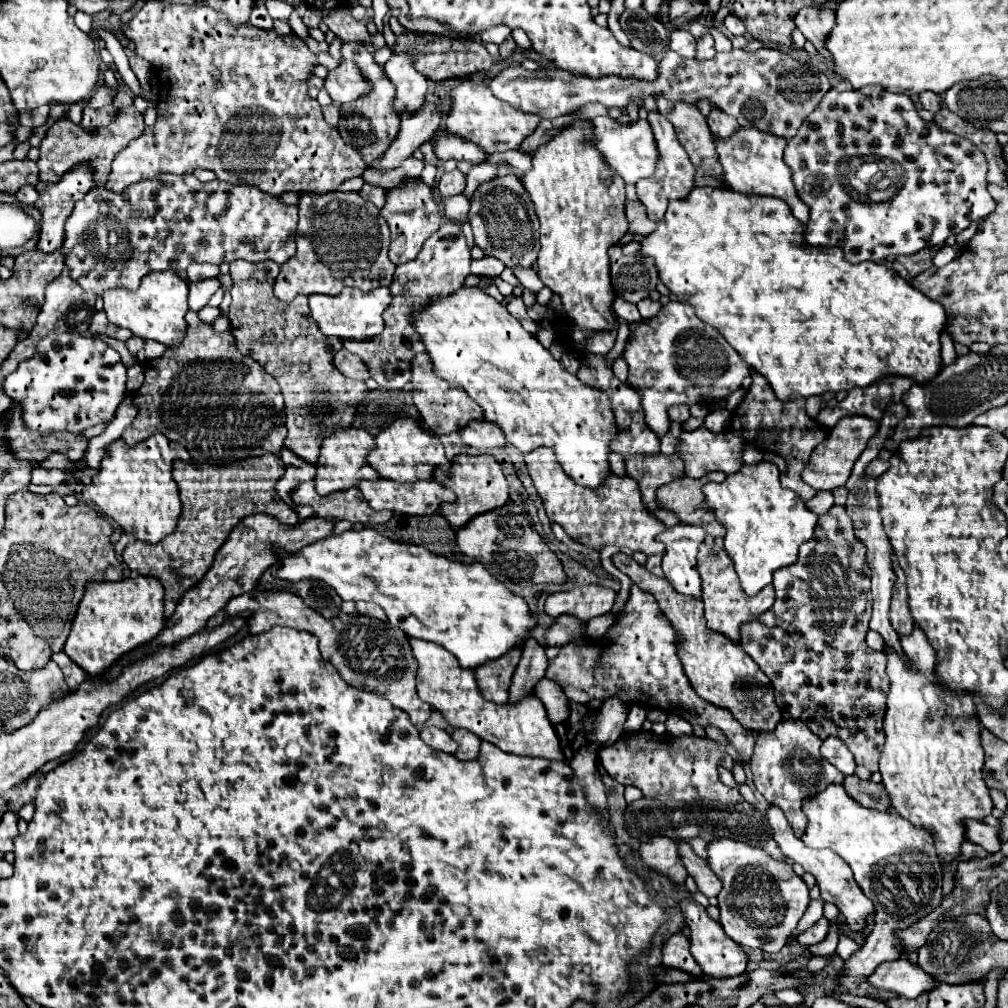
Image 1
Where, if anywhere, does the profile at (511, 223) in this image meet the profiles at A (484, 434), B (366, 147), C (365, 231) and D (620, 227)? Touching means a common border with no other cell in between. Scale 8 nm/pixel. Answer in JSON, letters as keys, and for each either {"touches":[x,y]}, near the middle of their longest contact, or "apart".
{"A":"apart","B":"apart","C":"apart","D":{"touches":[537,218]}}

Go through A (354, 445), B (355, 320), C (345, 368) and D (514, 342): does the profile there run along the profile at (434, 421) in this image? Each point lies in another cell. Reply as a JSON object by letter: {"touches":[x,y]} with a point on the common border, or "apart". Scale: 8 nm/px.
{"A":"apart","B":"apart","C":"apart","D":{"touches":[454,386]}}

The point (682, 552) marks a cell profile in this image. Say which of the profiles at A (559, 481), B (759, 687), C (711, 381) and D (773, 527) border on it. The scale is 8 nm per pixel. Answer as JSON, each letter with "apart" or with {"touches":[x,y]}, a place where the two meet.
{"A":{"touches":[661,541]},"B":{"touches":[677,590]},"C":"apart","D":"apart"}

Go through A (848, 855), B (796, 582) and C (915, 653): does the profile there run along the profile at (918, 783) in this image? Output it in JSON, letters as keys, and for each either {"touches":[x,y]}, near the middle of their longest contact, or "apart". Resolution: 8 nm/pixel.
{"A":{"touches":[920,828]},"B":{"touches":[885,708]},"C":{"touches":[920,670]}}

